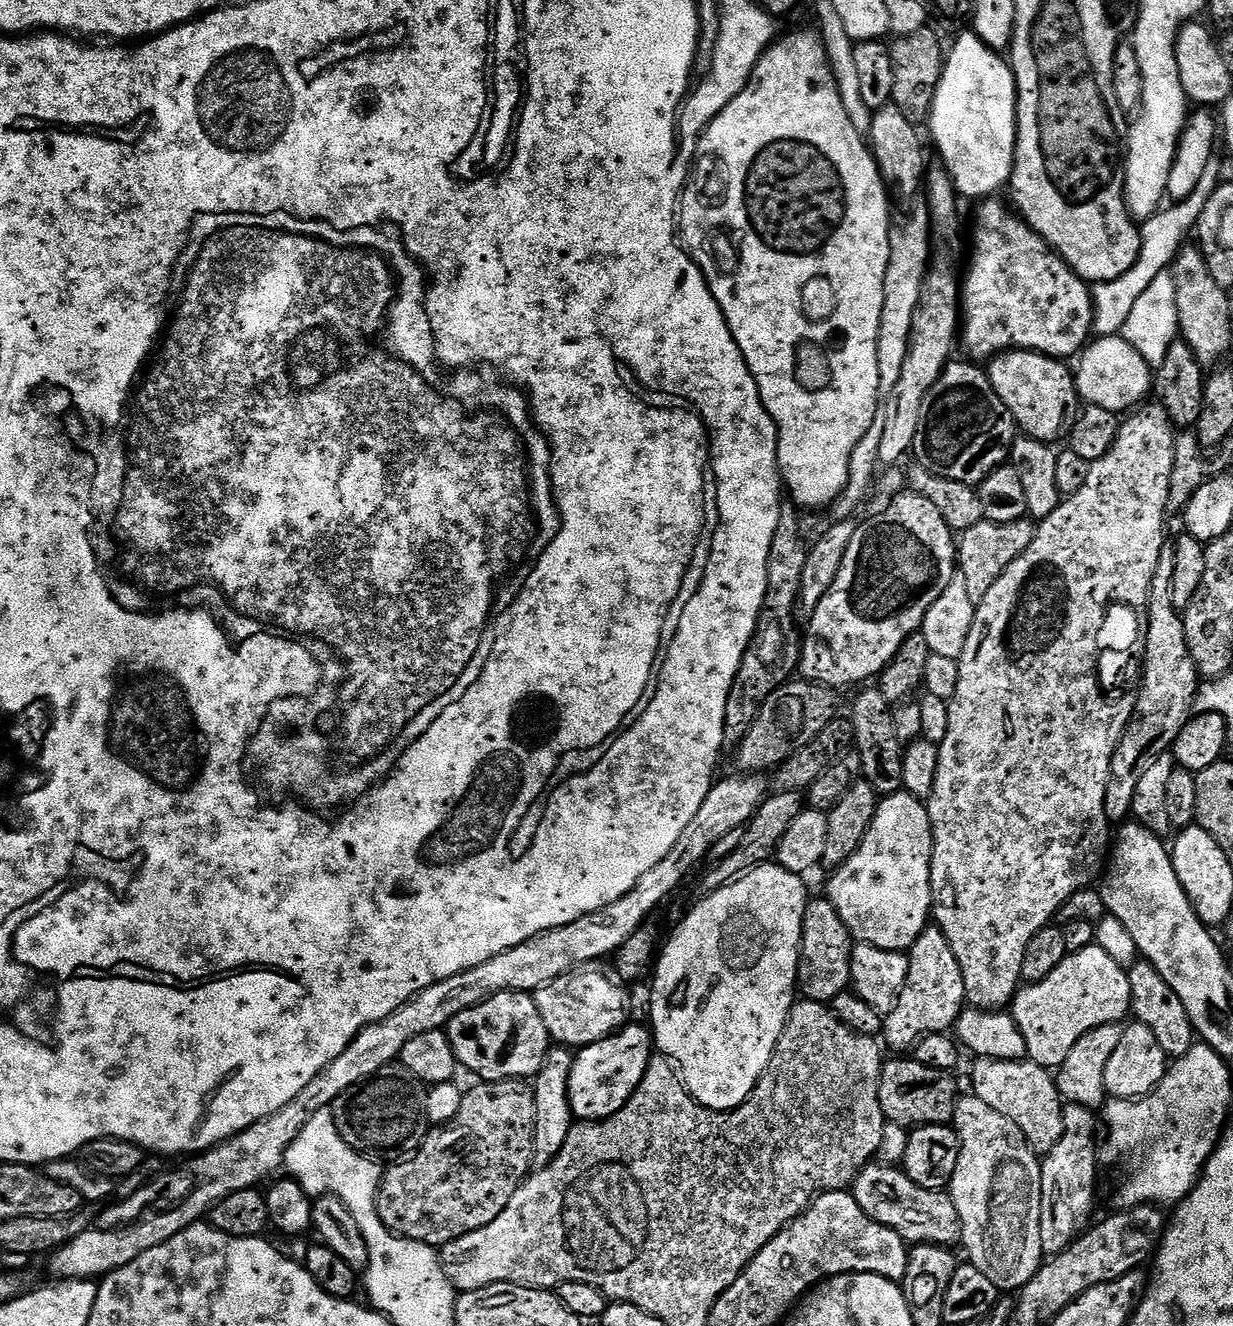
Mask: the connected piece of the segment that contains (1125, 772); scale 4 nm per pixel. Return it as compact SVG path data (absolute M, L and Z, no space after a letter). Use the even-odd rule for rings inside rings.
M1165 543L1158 558L1158 570L1148 591L1148 653L1142 656L1142 679L1138 684L1136 709L1112 759L1112 776L1106 790L1106 818L1124 822L1132 815L1134 790L1146 769L1171 749L1182 726L1193 715L1198 691L1195 660L1187 648L1184 618L1174 606L1175 543Z

